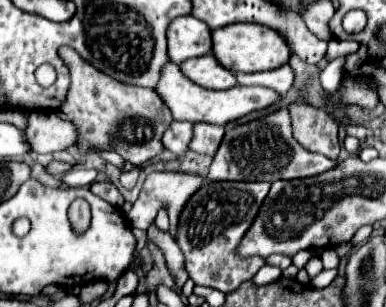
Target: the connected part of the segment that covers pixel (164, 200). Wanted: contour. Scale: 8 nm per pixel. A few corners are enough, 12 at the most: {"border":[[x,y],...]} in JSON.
{"border":[[152,172],[128,214],[146,230],[164,208],[176,240],[180,214],[204,178]]}

